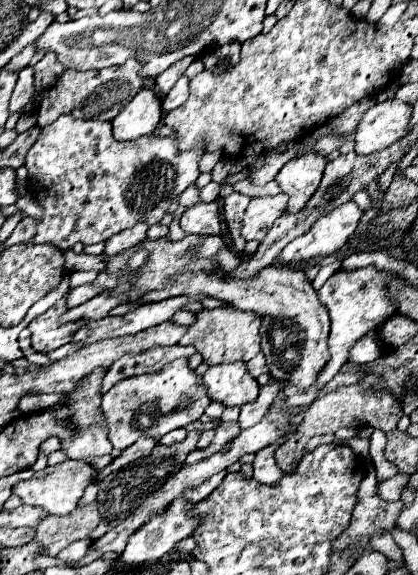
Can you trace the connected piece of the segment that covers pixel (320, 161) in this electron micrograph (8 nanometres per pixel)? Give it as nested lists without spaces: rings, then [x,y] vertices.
[[[307,153],[297,159],[287,161],[281,171],[277,173],[275,181],[279,183],[281,191],[289,195],[287,213],[299,211],[315,193],[315,189],[321,183],[323,169],[327,165],[327,157],[319,153]]]

